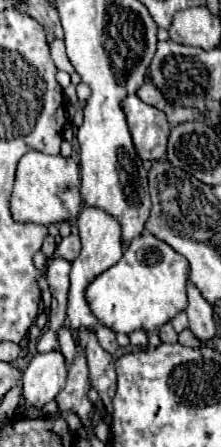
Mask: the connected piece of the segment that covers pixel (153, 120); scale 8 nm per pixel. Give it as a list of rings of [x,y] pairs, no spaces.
[[[137,96],[123,100],[123,110],[129,122],[129,130],[135,142],[135,150],[141,160],[165,160],[167,138],[171,126],[163,112],[155,106],[145,104]]]

